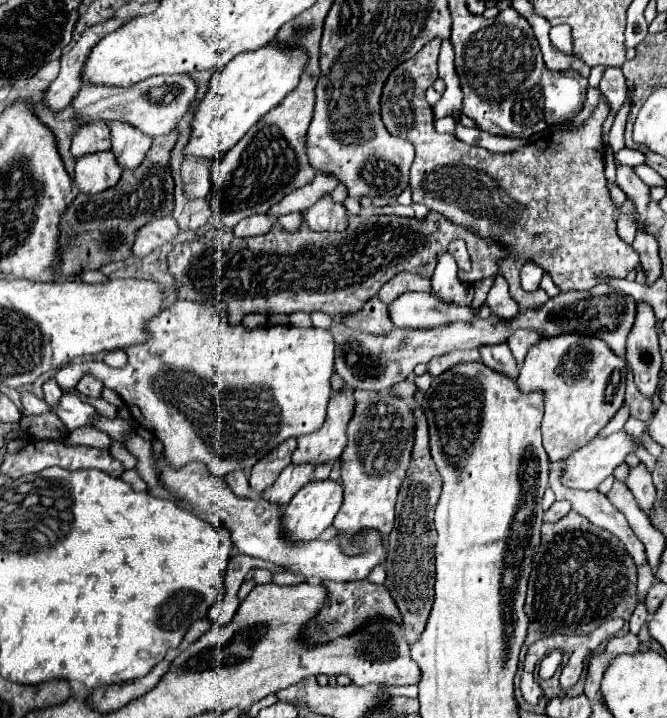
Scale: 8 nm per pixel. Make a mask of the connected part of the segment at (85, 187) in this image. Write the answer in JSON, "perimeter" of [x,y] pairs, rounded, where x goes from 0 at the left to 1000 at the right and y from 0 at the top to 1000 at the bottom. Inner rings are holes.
{"perimeter":[[[168,209],[141,212],[117,220],[111,253],[120,267],[147,270],[159,262],[168,262],[183,245],[183,234],[174,226]]]}

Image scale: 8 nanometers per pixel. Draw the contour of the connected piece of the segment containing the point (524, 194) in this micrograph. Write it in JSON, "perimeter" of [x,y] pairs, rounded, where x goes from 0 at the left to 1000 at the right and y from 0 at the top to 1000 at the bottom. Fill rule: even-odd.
{"perimeter":[[[660,53],[645,56],[642,64],[636,64],[621,81],[606,84],[600,92],[594,92],[594,95],[585,100],[582,111],[576,114],[573,134],[570,134],[570,162],[573,162],[573,170],[576,170],[579,181],[582,181],[588,189],[600,189],[600,192],[618,198],[621,206],[624,206],[624,220],[621,220],[618,237],[615,237],[618,279],[621,279],[621,281],[630,281],[630,284],[636,284],[636,287],[642,287],[645,292],[654,292],[654,295],[666,298],[669,304],[675,304],[678,309],[684,309],[684,312],[690,312],[690,315],[702,315],[705,320],[711,320],[711,323],[720,326],[720,329],[738,329],[738,331],[747,331],[747,334],[753,334],[759,343],[768,345],[768,354],[750,368],[750,379],[753,379],[753,384],[762,390],[765,412],[780,423],[780,432],[786,432],[786,429],[798,429],[798,415],[789,415],[789,407],[783,404],[783,398],[780,398],[780,393],[777,393],[777,390],[780,390],[777,379],[780,379],[783,368],[792,365],[792,362],[798,362],[798,365],[804,365],[807,370],[813,370],[813,373],[828,384],[831,396],[834,396],[843,407],[846,407],[846,404],[882,404],[882,401],[894,398],[906,384],[939,387],[939,382],[942,382],[945,376],[951,376],[951,373],[960,368],[960,357],[957,357],[957,351],[954,351],[945,340],[939,340],[939,337],[927,329],[924,306],[921,306],[921,292],[924,292],[924,287],[921,287],[918,273],[915,273],[915,267],[912,267],[912,262],[909,262],[906,223],[903,223],[903,217],[906,217],[903,170],[906,170],[909,162],[912,162],[912,148],[903,142],[903,145],[894,150],[894,156],[876,170],[876,175],[873,175],[870,181],[837,181],[837,184],[819,187],[819,192],[813,189],[813,192],[807,192],[804,198],[798,198],[798,201],[792,201],[792,203],[786,203],[783,209],[768,212],[768,214],[741,214],[741,212],[732,212],[732,209],[717,206],[717,203],[702,203],[699,198],[687,195],[681,187],[657,187],[657,184],[654,184],[651,177],[649,152],[642,148],[642,142],[639,142],[639,136],[636,136],[639,123],[642,123],[642,120],[651,114],[651,109],[657,106],[657,100],[654,100],[654,86],[657,86],[657,72],[660,72],[660,58],[663,58]]]}

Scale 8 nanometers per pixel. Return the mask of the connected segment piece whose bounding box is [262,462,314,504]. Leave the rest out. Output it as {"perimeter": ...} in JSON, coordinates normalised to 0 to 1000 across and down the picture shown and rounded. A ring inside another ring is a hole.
{"perimeter":[[[453,643],[453,646],[435,646],[423,655],[423,660],[417,663],[417,669],[396,682],[396,694],[402,694],[405,699],[420,699],[420,702],[432,702],[438,696],[438,691],[468,666],[471,657],[471,646],[468,643]]]}

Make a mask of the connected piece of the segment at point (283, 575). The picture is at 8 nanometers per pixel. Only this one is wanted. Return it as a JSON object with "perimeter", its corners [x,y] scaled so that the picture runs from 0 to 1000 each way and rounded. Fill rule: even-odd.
{"perimeter":[[[411,797],[408,799],[408,811],[414,813],[447,813],[447,811],[456,811],[453,802],[444,802],[444,799],[432,799],[432,797]]]}

